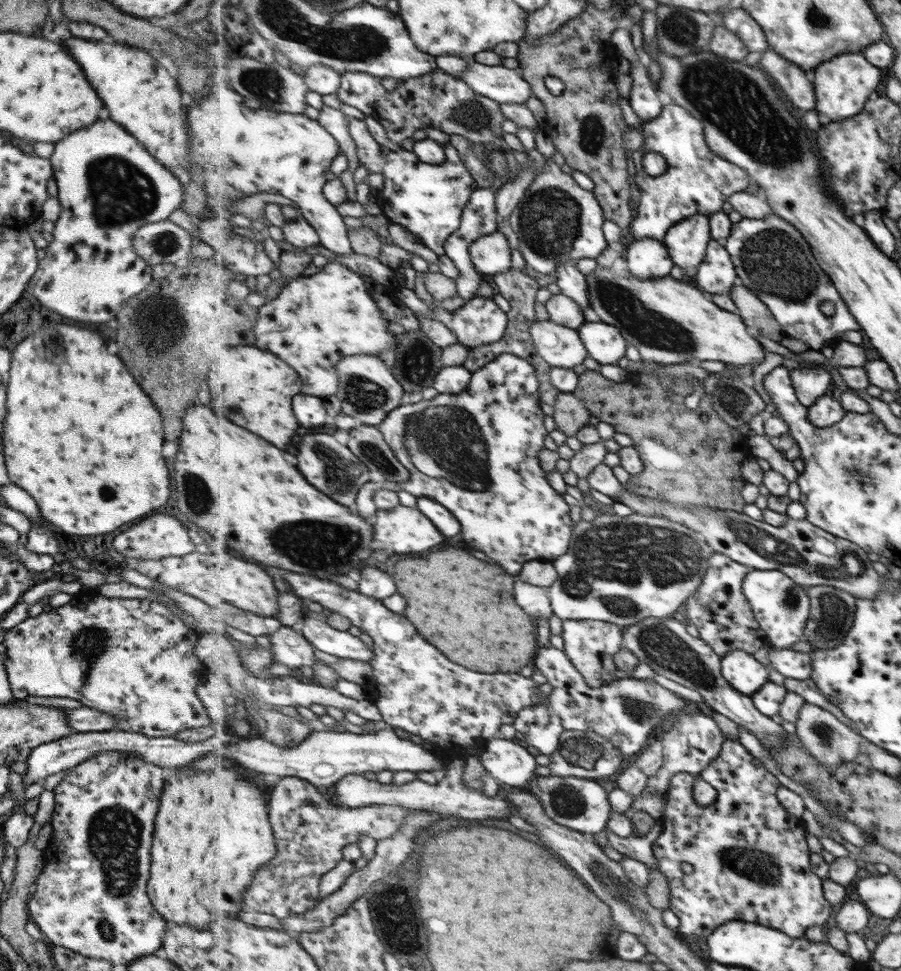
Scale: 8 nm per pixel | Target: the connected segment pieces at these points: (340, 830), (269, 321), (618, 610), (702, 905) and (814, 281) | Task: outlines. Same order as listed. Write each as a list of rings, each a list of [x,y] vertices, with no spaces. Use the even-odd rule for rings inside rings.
[[[288,776],[275,779],[270,791],[271,800],[268,800],[268,803],[271,805],[271,824],[274,827],[278,854],[255,874],[253,882],[243,895],[243,900],[250,910],[272,914],[279,920],[309,912],[323,902],[324,897],[320,891],[321,879],[324,874],[331,872],[340,860],[343,860],[341,850],[348,844],[359,842],[363,835],[372,836],[377,840],[389,838],[402,827],[407,815],[421,811],[389,804],[346,807],[329,800],[322,791],[316,784],[299,777]]]
[[[333,261],[321,268],[321,271],[309,277],[300,276],[289,280],[275,299],[265,301],[257,309],[257,323],[254,327],[256,346],[267,348],[290,364],[302,377],[303,392],[311,396],[337,396],[340,384],[340,374],[336,366],[346,356],[372,354],[379,356],[381,352],[395,348],[395,332],[388,327],[388,320],[373,300],[373,295],[363,278],[347,265]]]
[[[633,513],[623,517],[602,514],[592,521],[576,523],[571,548],[553,561],[558,570],[557,580],[549,588],[554,616],[567,620],[593,620],[611,622],[621,628],[631,627],[647,619],[671,617],[683,604],[687,604],[703,584],[710,567],[713,548],[692,528],[683,524]]]
[[[727,738],[722,748],[719,758],[698,775],[717,790],[717,799],[707,806],[697,804],[693,798],[697,775],[680,772],[673,776],[665,794],[668,803],[664,825],[652,845],[657,868],[668,880],[669,908],[680,918],[679,936],[695,946],[699,938],[711,936],[730,920],[753,921],[795,938],[805,937],[811,926],[827,926],[833,904],[825,895],[825,880],[813,872],[805,824],[778,799],[779,778],[773,776],[759,758],[754,759],[739,739]]]
[[[772,213],[765,218],[744,218],[737,224],[733,223],[731,236],[725,240],[725,245],[739,268],[738,278],[743,278],[743,284],[772,310],[785,335],[802,340],[810,349],[820,351],[825,346],[832,347],[840,342],[849,330],[863,330],[843,300],[842,293],[815,260],[809,242],[793,224],[779,218],[779,215]],[[823,302],[831,302],[835,306],[831,317],[821,312]]]

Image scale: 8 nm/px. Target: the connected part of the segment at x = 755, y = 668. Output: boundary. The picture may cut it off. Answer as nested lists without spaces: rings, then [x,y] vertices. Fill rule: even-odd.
[[[744,650],[731,651],[722,657],[722,673],[739,692],[749,696],[770,682],[770,669]]]

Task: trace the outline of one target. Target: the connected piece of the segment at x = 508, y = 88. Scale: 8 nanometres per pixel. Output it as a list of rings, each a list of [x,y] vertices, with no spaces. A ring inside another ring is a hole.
[[[474,62],[467,72],[459,76],[475,92],[500,104],[525,104],[534,96],[532,84],[520,70],[505,66],[488,66]]]

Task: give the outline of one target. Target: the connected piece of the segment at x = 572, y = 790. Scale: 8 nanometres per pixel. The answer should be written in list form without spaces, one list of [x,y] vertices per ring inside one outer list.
[[[553,774],[537,776],[531,784],[534,795],[543,803],[546,813],[555,822],[581,831],[585,834],[605,830],[611,820],[609,793],[594,779],[577,778],[576,776],[560,777]]]

